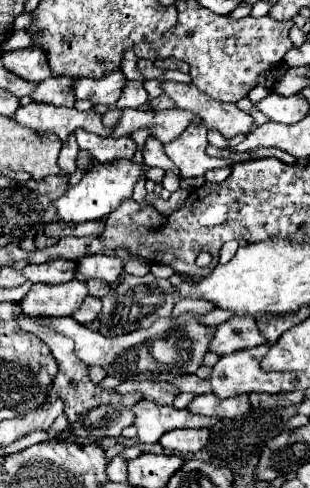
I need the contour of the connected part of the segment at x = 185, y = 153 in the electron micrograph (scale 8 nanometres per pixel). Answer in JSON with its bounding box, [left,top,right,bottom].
[165,118,229,178]

